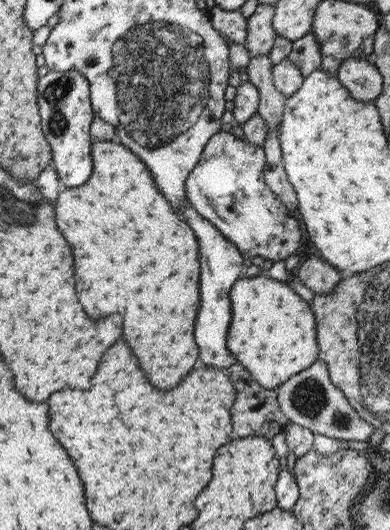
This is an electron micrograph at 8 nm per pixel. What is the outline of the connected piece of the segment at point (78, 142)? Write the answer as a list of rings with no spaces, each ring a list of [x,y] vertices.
[[[48,71],[37,80],[36,101],[41,131],[51,147],[50,163],[62,187],[79,187],[92,170],[89,126],[93,121],[88,83],[77,71]]]

